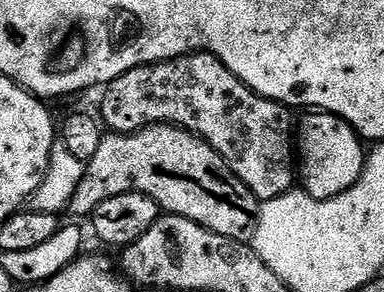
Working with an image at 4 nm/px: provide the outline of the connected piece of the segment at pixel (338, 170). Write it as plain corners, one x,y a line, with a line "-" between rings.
309,111
302,117
295,125
295,145
299,150
299,177
305,180
304,192
320,201
338,197
361,178
367,156
363,142
342,117
333,113

